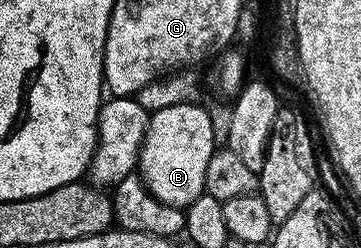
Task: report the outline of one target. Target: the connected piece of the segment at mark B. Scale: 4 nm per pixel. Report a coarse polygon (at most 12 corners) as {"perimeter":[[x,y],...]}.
{"perimeter":[[198,102],[150,112],[137,174],[165,205],[204,194],[213,121]]}

